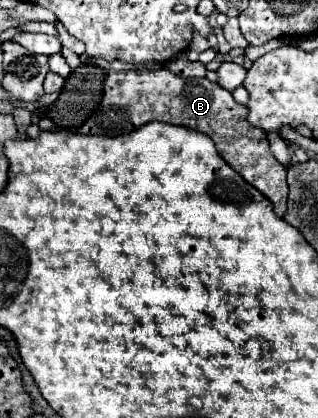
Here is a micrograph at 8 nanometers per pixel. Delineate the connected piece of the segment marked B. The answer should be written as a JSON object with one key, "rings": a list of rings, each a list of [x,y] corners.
{"rings":[[[168,68],[110,72],[104,80],[104,96],[92,116],[76,130],[80,134],[120,136],[148,122],[168,122],[208,134],[220,156],[272,204],[278,216],[286,212],[286,168],[272,156],[266,132],[248,124],[248,108],[238,104],[232,94],[206,78],[180,78]]]}

